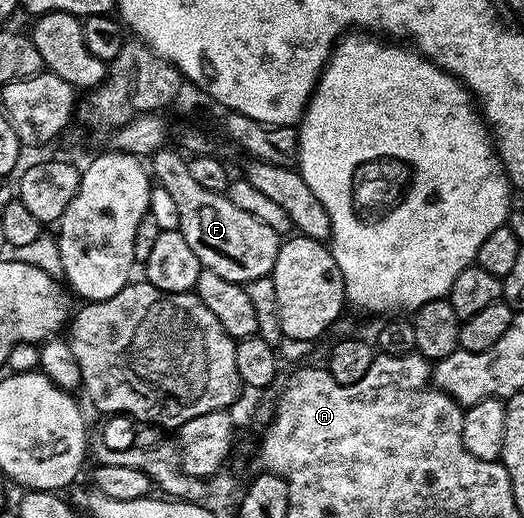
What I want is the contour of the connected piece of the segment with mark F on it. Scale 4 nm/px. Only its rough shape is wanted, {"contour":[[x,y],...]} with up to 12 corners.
{"contour":[[171,145],[150,175],[201,268],[241,285],[271,275],[282,239],[202,189]]}

